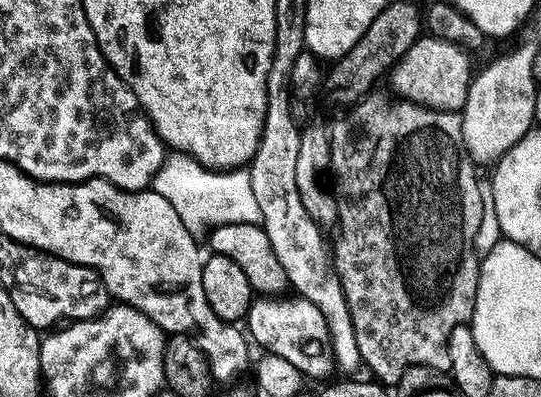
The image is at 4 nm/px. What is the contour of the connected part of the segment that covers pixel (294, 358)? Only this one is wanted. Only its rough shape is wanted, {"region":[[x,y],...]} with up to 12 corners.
{"region":[[262,294],[249,339],[307,379],[333,373],[323,314],[307,299]]}

